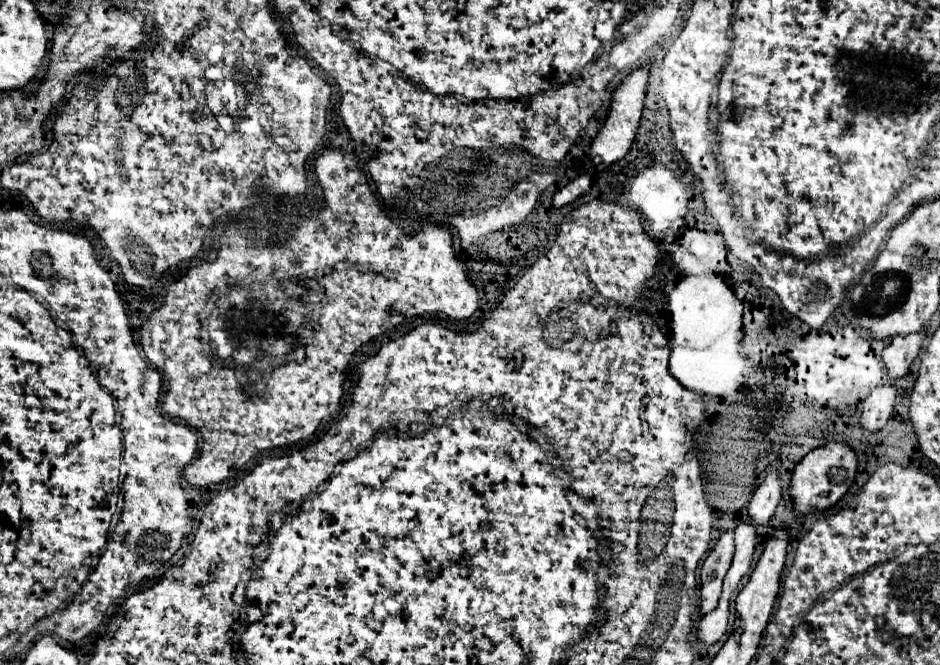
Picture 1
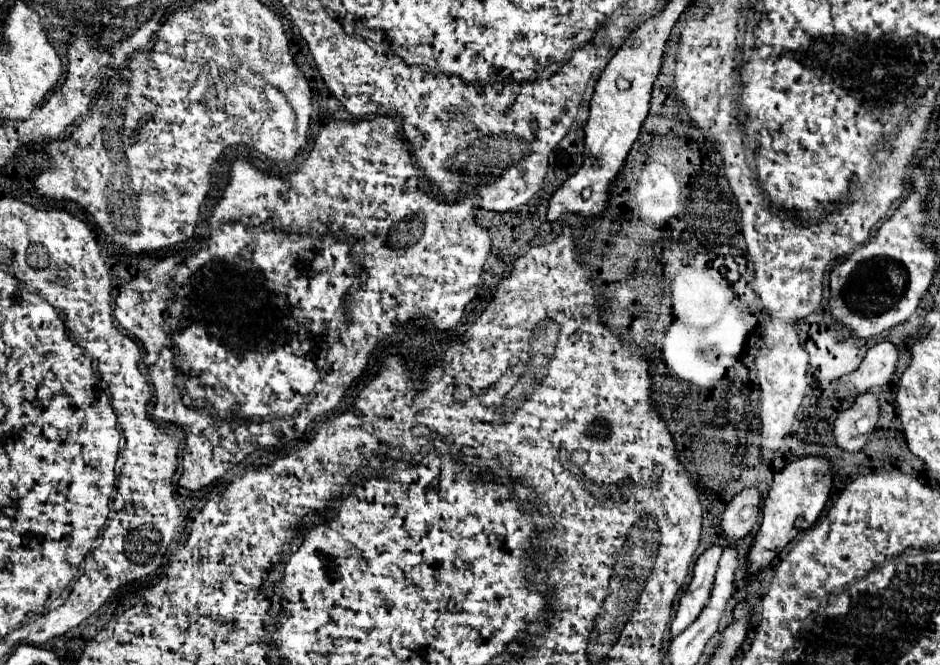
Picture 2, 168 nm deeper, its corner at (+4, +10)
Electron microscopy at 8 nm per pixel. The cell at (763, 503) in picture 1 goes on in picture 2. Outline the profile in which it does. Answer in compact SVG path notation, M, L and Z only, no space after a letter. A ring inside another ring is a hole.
M748 487L748 489L740 491L728 503L728 507L722 515L720 525L724 529L724 537L728 537L728 539L746 537L758 521L760 501L762 501L762 493L758 487Z

